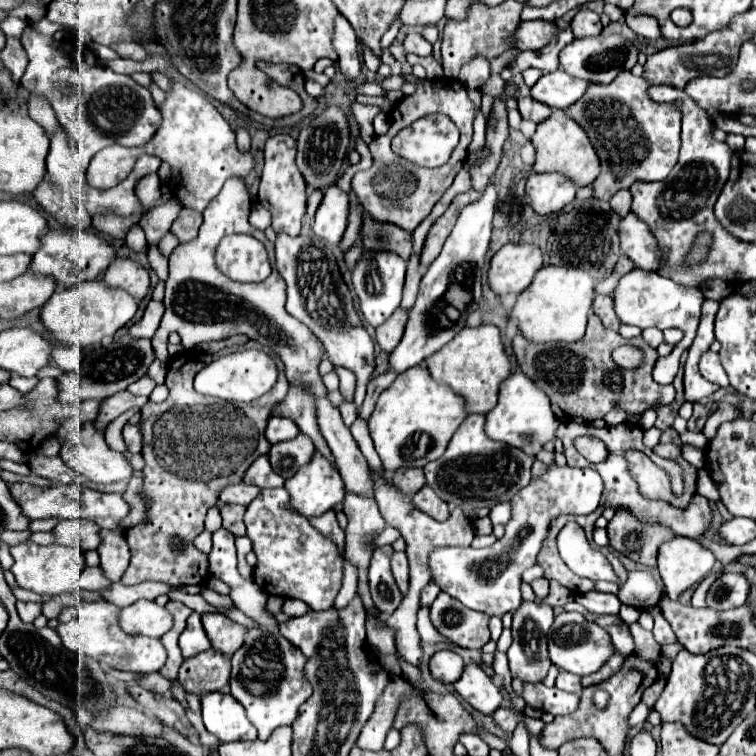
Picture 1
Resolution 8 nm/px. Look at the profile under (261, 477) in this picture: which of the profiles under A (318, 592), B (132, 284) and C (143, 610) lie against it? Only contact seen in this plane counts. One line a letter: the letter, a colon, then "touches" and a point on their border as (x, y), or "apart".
A: touches (272, 487)
B: apart
C: apart

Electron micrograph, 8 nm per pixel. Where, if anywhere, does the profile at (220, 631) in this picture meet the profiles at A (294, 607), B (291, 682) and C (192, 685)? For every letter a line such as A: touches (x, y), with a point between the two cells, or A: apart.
A: apart
B: touches (241, 644)
C: touches (220, 652)

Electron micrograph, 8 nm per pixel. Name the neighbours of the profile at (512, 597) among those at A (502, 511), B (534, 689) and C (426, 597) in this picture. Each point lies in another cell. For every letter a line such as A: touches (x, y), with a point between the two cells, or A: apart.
A: touches (510, 513)
B: apart
C: touches (436, 584)

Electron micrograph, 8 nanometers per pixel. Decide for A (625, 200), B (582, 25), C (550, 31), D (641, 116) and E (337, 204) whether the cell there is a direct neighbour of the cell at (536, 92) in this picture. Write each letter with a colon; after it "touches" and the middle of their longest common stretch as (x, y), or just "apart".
A: apart
B: apart
C: apart
D: touches (579, 99)
E: apart

